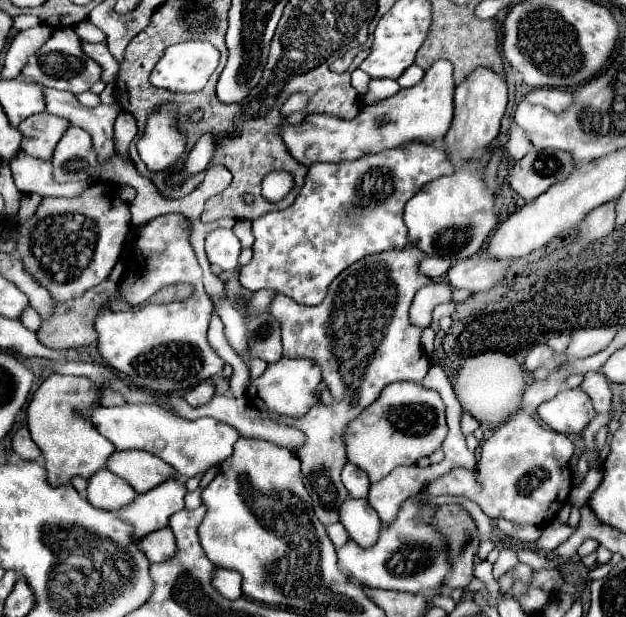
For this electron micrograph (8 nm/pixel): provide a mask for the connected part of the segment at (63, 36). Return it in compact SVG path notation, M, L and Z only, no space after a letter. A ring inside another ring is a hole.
M59 28L45 42L45 46L35 56L29 58L29 62L21 74L35 82L41 82L47 88L69 90L73 94L81 94L81 92L87 92L101 78L101 68L97 66L97 62L93 62L89 56L85 56L85 52L81 50L81 40L73 32L73 28Z

